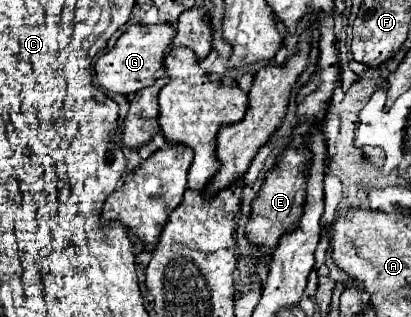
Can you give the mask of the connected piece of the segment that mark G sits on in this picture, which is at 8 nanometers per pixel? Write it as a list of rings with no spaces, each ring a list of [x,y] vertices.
[[[130,24],[128,30],[116,40],[114,48],[102,54],[96,60],[96,82],[110,92],[116,94],[134,94],[146,86],[152,86],[158,78],[164,76],[164,56],[172,44],[174,26],[170,24]]]

